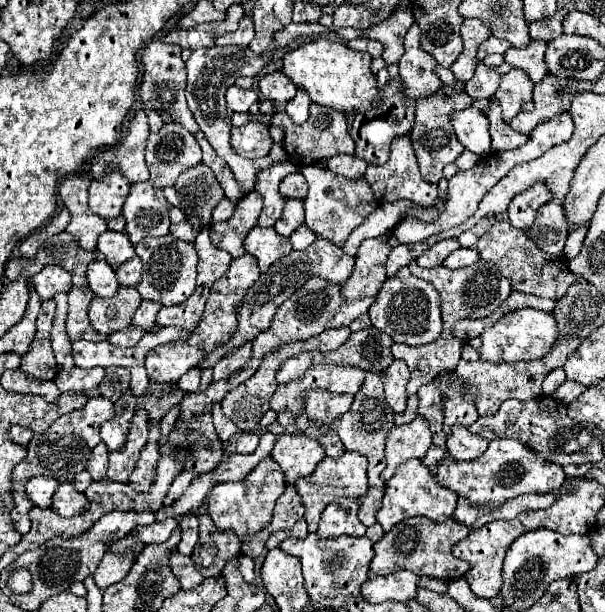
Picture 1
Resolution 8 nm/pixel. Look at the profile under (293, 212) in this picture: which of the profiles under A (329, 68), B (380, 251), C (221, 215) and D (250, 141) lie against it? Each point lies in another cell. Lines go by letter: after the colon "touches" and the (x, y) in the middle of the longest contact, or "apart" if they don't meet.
A: apart
B: apart
C: apart
D: apart

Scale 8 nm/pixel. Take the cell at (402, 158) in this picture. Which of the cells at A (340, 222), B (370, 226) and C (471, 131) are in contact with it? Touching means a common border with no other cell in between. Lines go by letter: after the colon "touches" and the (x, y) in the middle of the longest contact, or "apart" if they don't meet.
A: touches (371, 190)
B: touches (404, 200)
C: apart

